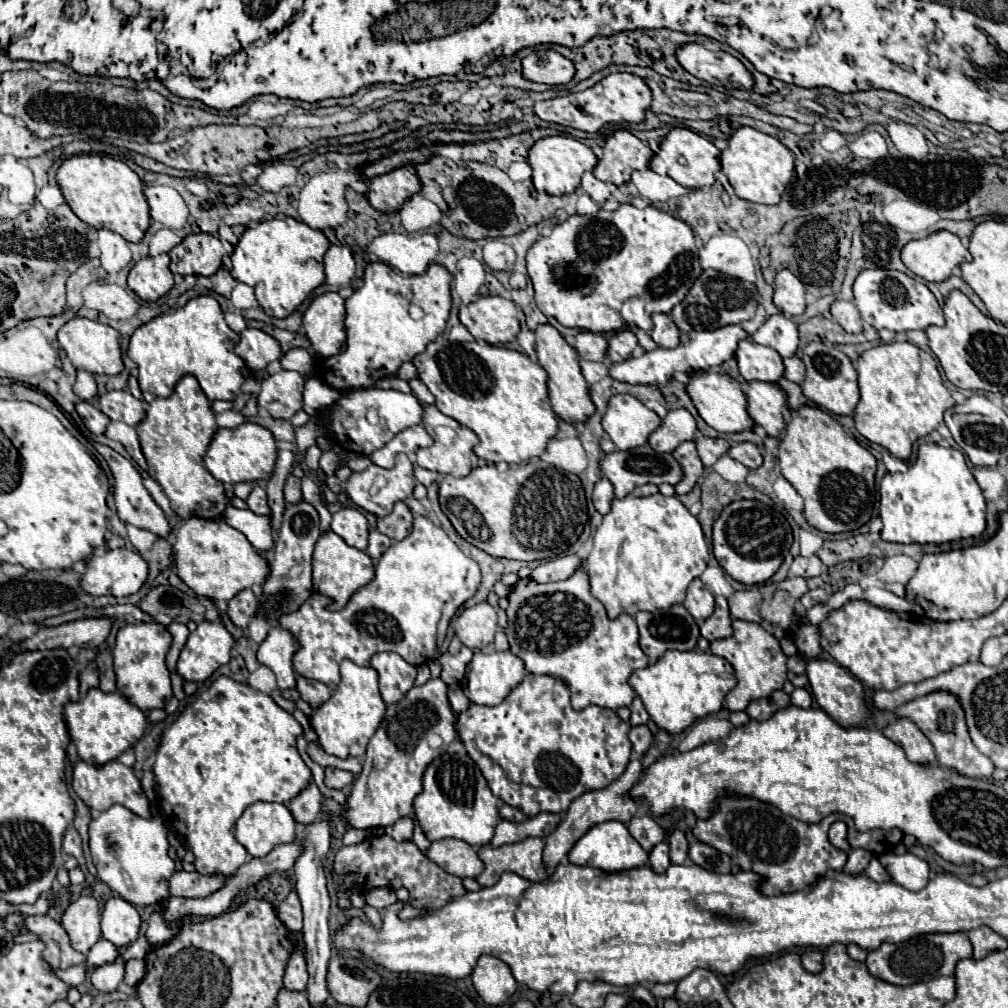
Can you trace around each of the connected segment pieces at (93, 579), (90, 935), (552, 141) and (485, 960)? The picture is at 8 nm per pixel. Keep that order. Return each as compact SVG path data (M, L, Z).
M107 550L103 556L91 556L81 580L85 592L93 596L131 596L149 576L145 558L133 550Z
M83 894L67 906L61 918L61 926L67 930L71 938L71 948L75 948L81 954L89 952L89 948L101 938L99 918L101 910L93 896Z
M547 136L537 140L529 152L529 166L533 168L533 184L537 192L547 192L553 196L573 194L581 182L581 174L593 170L597 164L597 156L589 146L571 138L571 136Z
M489 954L479 956L471 980L477 994L491 1006L505 1002L517 990L517 980L513 978L511 968Z

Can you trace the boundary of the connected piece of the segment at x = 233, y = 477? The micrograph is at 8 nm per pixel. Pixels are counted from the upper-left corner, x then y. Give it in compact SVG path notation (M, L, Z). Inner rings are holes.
M243 422L237 428L219 428L205 454L205 466L223 484L269 480L277 460L277 444L271 432L255 422Z

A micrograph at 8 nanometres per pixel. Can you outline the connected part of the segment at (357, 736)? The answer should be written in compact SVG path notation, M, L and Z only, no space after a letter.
M343 660L341 682L333 690L331 698L321 706L313 708L309 722L319 738L319 744L327 754L347 758L347 756L363 756L369 738L379 728L385 714L385 704L377 686L377 672L373 668L357 666L351 660Z

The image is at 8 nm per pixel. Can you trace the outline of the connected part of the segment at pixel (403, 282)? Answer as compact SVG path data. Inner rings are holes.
M371 262L363 274L363 286L345 300L345 348L323 360L323 372L335 378L323 378L335 390L371 388L385 376L395 376L403 362L413 360L423 348L435 340L447 324L451 310L451 274L431 264L425 274L403 276L385 262ZM411 308L421 308L423 316L413 318Z

